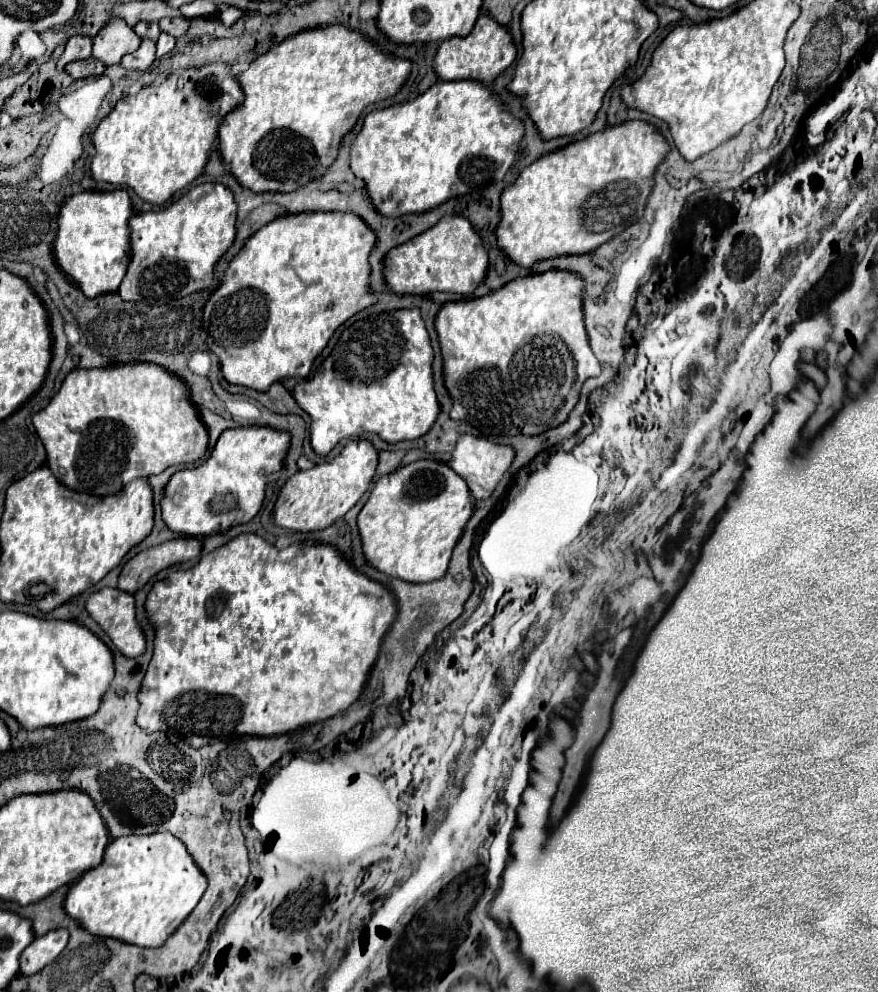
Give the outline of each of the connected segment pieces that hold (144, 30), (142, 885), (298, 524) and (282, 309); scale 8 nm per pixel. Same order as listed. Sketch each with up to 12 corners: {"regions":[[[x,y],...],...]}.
{"regions":[[[137,24],[139,38],[157,40],[161,34],[159,26],[153,24]],[[169,832],[111,840],[65,898],[95,936],[157,948],[207,878]],[[369,440],[287,480],[275,524],[315,532],[343,518],[379,464]],[[351,212],[285,214],[203,312],[229,384],[307,378],[377,304],[377,236]]]}

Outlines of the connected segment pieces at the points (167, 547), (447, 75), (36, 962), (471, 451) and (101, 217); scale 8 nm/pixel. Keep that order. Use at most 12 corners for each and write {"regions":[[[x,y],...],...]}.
{"regions":[[[175,538],[135,554],[119,590],[135,594],[157,572],[191,562],[201,540]],[[481,14],[441,44],[441,80],[491,84],[517,56],[507,28]],[[69,930],[37,936],[21,954],[21,974],[51,964],[67,946]],[[465,434],[449,466],[473,498],[489,498],[515,452]],[[127,190],[79,192],[55,258],[89,298],[131,262]]]}

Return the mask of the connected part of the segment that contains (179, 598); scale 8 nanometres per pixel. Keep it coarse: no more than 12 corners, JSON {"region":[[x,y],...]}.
{"region":[[239,534],[157,580],[137,724],[347,710],[397,618],[331,544]]}

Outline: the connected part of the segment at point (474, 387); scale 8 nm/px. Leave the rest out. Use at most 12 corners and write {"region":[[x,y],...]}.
{"region":[[569,270],[443,304],[451,418],[557,428],[601,364]]}

